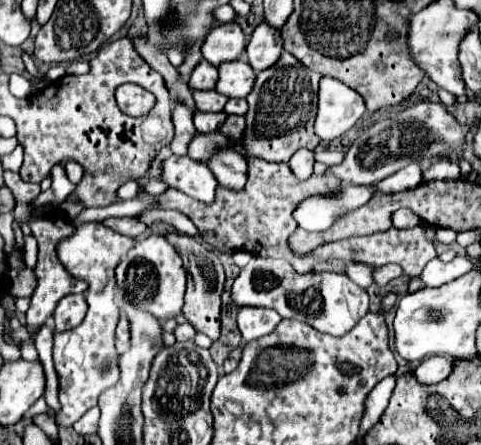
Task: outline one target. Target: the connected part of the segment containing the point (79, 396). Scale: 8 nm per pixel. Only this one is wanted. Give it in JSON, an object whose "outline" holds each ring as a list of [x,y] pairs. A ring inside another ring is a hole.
{"outline":[[[89,222],[77,226],[77,232],[59,242],[57,254],[63,266],[79,280],[89,284],[85,292],[89,312],[85,320],[67,332],[53,334],[53,360],[55,370],[61,376],[61,390],[59,402],[61,412],[57,412],[59,426],[75,424],[89,408],[97,406],[97,398],[103,390],[119,380],[119,354],[115,350],[115,326],[119,320],[119,308],[113,302],[115,296],[115,266],[121,256],[129,252],[135,244],[133,238],[113,232],[111,228],[103,226],[101,222]]]}

